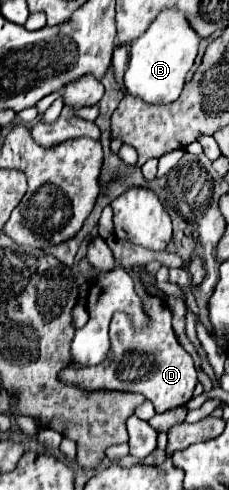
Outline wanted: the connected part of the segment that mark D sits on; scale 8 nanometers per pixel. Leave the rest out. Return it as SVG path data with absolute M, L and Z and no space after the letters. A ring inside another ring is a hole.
M157 295L143 297L143 309L149 313L149 325L145 329L135 329L129 321L129 315L115 313L109 327L111 351L105 359L105 365L85 367L79 371L63 373L65 383L85 385L85 389L105 389L105 391L133 391L141 393L155 407L155 413L165 413L169 409L185 405L193 397L193 389L197 385L197 375L193 367L191 355L177 341L171 327L171 311L165 301ZM149 299L153 299L153 307L149 307Z

